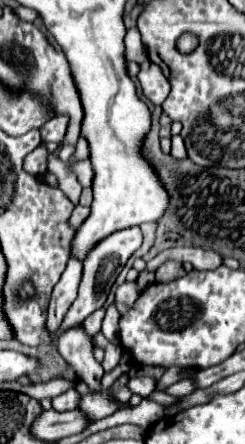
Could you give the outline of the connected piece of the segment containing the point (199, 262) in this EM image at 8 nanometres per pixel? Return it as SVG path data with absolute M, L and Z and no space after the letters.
M174 248L158 254L154 260L146 264L146 270L156 270L160 266L160 260L168 260L168 256L176 256L178 260L190 262L196 270L216 270L222 266L222 258L214 250L204 250L204 248Z

